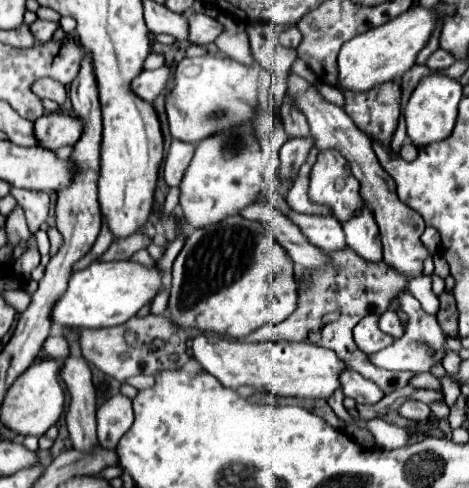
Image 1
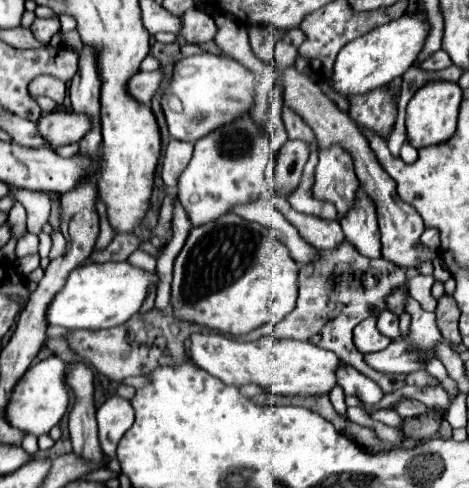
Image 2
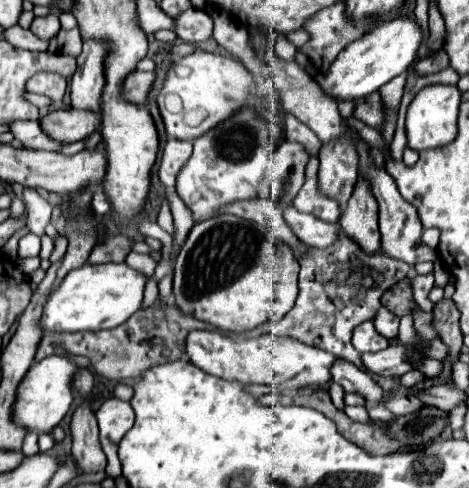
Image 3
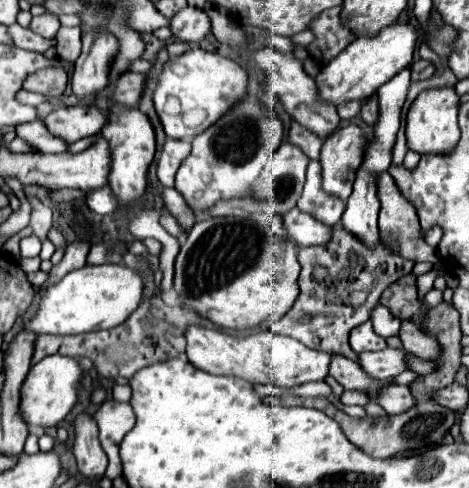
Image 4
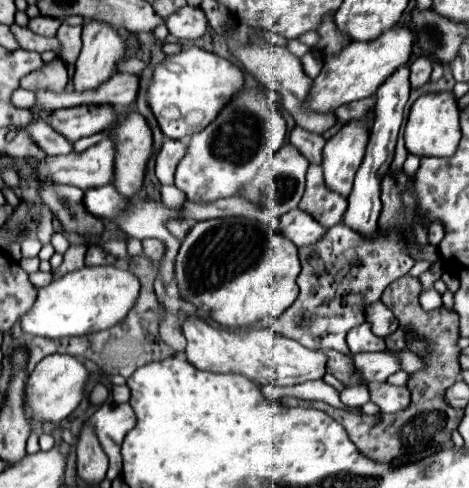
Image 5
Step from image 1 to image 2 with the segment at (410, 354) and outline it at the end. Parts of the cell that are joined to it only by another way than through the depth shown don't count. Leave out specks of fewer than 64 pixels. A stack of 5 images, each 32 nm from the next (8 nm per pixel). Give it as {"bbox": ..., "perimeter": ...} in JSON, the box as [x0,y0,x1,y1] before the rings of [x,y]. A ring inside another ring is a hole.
{"bbox":[366,296,442,372],"perimeter":[[[406,296],[406,304],[404,304],[404,310],[410,314],[412,322],[410,322],[410,332],[406,338],[400,338],[400,340],[394,340],[388,348],[380,350],[380,352],[372,352],[372,354],[366,354],[366,360],[368,364],[372,364],[372,368],[380,370],[380,372],[416,372],[416,370],[426,370],[428,362],[432,358],[436,358],[434,354],[434,346],[438,342],[442,342],[442,334],[436,326],[436,316],[422,310],[422,306],[412,298],[412,296]]]}

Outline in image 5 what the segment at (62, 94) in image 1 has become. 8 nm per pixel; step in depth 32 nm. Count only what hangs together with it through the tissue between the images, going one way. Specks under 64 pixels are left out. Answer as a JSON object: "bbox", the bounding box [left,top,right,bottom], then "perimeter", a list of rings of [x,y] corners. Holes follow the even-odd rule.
{"bbox":[22,60,68,92],"perimeter":[[[52,60],[48,66],[28,74],[26,78],[22,78],[22,88],[36,92],[40,90],[56,90],[62,92],[68,84],[68,74],[66,74],[66,66],[60,60]]]}

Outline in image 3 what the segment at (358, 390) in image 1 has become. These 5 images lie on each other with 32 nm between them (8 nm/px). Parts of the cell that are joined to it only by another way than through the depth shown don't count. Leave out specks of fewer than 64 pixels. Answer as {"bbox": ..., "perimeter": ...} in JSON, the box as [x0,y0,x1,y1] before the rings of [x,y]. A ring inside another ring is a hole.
{"bbox":[332,360,384,404],"perimeter":[[[338,360],[336,366],[332,368],[332,376],[334,376],[334,382],[338,382],[344,388],[344,392],[362,394],[362,398],[368,404],[378,404],[384,398],[384,390],[354,364]]]}

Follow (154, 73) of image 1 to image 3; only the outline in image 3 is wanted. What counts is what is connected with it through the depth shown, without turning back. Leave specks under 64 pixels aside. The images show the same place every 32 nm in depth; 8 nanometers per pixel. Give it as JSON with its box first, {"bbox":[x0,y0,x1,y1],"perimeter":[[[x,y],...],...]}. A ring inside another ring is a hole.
{"bbox":[122,72,156,106],"perimeter":[[[132,72],[122,84],[122,96],[128,98],[128,102],[142,106],[150,94],[154,82],[156,82],[154,72]]]}

